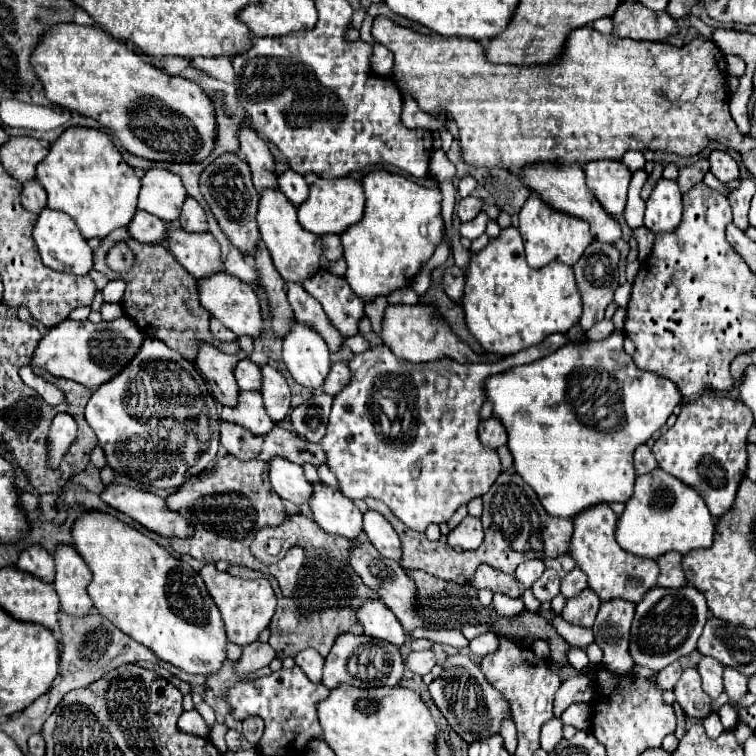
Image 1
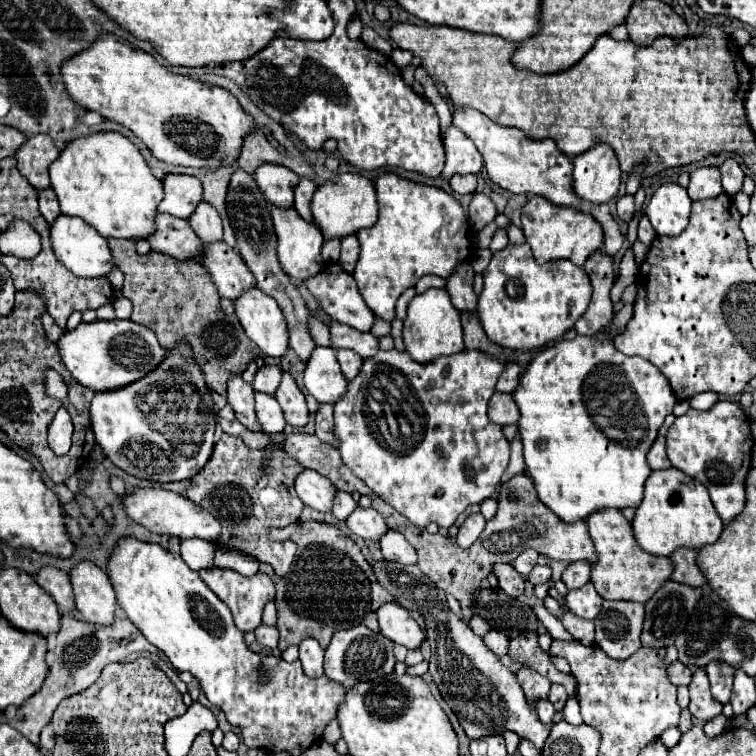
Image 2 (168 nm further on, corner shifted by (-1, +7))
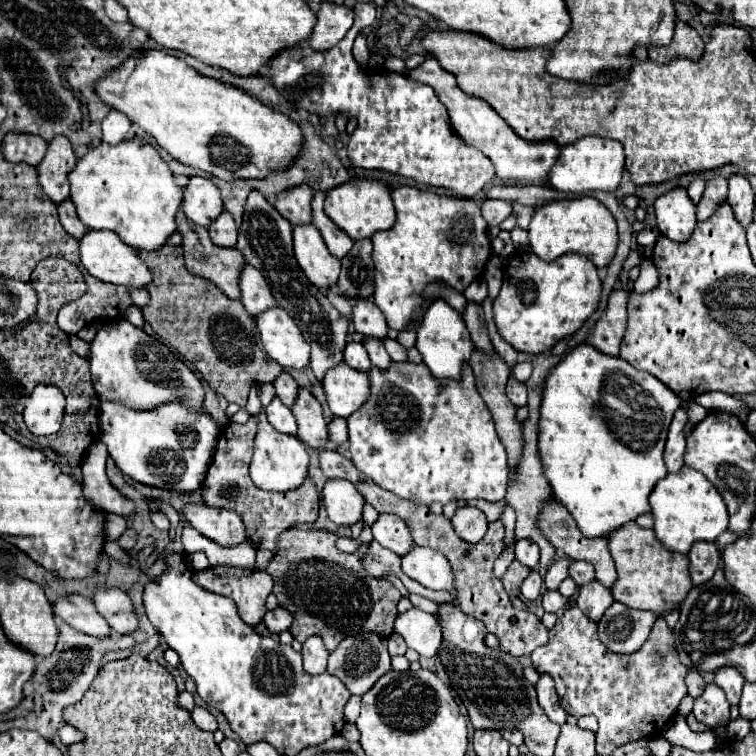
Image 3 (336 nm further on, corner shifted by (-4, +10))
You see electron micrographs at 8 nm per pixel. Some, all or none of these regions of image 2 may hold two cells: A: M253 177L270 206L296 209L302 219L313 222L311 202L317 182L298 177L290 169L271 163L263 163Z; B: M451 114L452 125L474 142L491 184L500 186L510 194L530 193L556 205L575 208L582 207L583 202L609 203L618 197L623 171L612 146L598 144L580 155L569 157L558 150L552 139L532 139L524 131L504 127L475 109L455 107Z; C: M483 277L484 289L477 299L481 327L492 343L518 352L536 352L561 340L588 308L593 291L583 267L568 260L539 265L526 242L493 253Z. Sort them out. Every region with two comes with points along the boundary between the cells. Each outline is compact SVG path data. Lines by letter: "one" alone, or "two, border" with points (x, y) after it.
A: two, border (301, 178), (293, 191), (293, 207)
B: two, border (571, 157), (571, 187), (582, 202)
C: one

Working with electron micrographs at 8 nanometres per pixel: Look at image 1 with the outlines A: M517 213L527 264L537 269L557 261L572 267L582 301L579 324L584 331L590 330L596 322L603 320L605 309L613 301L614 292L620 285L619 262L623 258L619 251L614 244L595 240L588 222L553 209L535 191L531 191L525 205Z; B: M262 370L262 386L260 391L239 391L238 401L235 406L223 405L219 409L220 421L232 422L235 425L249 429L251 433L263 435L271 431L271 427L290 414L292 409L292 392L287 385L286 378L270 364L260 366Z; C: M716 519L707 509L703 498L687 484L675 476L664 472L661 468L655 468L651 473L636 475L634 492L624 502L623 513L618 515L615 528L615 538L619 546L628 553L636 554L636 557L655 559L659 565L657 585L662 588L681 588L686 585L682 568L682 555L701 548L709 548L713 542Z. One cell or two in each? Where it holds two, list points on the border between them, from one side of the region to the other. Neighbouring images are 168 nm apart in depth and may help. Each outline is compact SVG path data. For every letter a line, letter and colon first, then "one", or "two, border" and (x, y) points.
A: two, border (593, 238), (582, 251), (577, 261), (571, 266)
B: two, border (260, 391), (264, 410), (275, 423)
C: two, border (682, 554), (678, 551), (670, 550), (662, 553), (655, 559)

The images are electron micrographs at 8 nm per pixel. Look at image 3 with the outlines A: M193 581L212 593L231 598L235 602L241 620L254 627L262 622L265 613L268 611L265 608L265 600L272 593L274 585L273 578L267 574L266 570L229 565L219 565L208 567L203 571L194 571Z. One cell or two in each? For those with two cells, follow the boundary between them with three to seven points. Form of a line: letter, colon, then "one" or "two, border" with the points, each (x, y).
A: one

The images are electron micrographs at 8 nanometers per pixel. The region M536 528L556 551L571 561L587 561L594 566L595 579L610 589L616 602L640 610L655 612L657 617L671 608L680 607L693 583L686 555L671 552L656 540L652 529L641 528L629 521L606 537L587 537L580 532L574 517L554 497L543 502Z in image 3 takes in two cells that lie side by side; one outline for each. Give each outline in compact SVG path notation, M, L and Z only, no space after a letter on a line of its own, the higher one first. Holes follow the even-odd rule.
M554 497L543 502L536 521L536 528L556 551L571 558L571 561L587 561L594 566L595 579L610 589L617 578L616 567L609 553L606 537L587 537L580 532L574 517Z
M629 521L606 536L609 553L614 560L617 578L610 588L616 602L640 610L655 612L657 617L671 608L680 607L693 583L688 572L686 555L671 552L656 540L652 529L641 528Z

